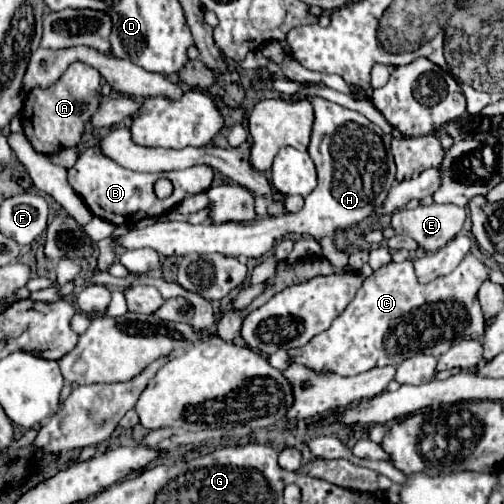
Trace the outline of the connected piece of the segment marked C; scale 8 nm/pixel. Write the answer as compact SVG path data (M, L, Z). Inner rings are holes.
M467 255L461 265L451 271L449 275L437 277L431 283L419 283L413 266L413 261L405 260L403 263L387 263L373 271L357 291L355 299L345 307L345 311L331 323L331 327L319 335L315 335L305 347L291 349L295 363L307 365L319 373L339 373L339 375L359 375L363 371L369 371L373 367L385 367L393 365L397 367L405 359L427 353L433 357L443 355L453 343L461 339L479 339L479 335L485 333L485 319L477 301L477 291L487 279L487 267L475 257Z

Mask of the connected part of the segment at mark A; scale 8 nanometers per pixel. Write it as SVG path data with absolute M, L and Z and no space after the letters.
M75 61L67 71L47 89L31 89L23 101L23 133L37 153L53 155L61 149L79 143L85 123L95 113L101 95L101 75L83 61Z

